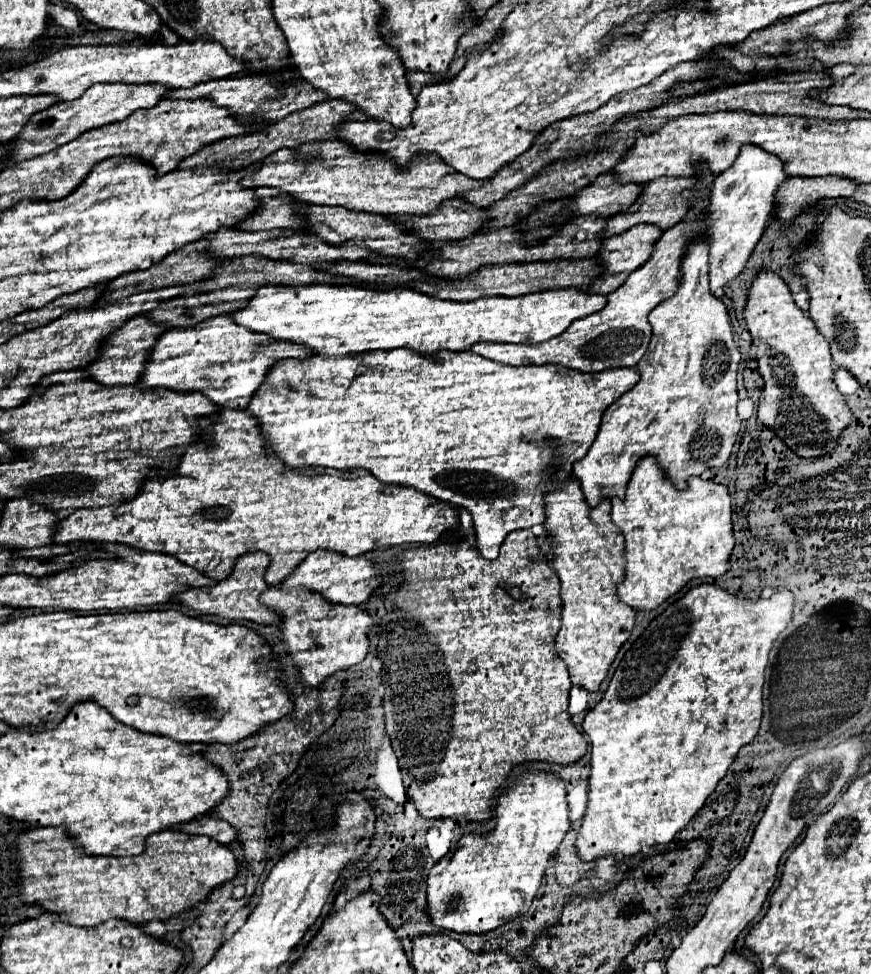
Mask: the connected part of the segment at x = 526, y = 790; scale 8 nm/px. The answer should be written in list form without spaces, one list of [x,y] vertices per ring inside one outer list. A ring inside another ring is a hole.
[[[536,770],[536,772],[520,774],[498,796],[494,816],[496,816],[496,828],[492,832],[464,834],[456,842],[456,846],[450,850],[450,854],[446,854],[446,858],[434,864],[434,868],[430,870],[426,878],[428,914],[432,922],[442,930],[482,934],[482,932],[494,930],[510,922],[518,914],[528,912],[540,888],[548,858],[552,856],[552,852],[556,852],[558,844],[562,842],[564,834],[570,828],[568,804],[566,804],[566,784],[554,772]]]

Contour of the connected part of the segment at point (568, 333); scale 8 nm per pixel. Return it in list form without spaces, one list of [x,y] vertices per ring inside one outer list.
[[[754,144],[740,146],[738,160],[734,160],[734,164],[714,180],[708,212],[690,212],[680,224],[664,230],[658,242],[654,244],[650,258],[638,270],[634,270],[620,288],[608,294],[608,302],[600,312],[574,320],[568,326],[568,330],[564,330],[564,334],[540,344],[482,342],[474,344],[470,350],[474,354],[510,366],[558,364],[578,372],[602,372],[610,368],[636,366],[638,360],[644,356],[652,336],[648,312],[676,292],[680,278],[680,258],[684,254],[686,242],[700,232],[710,236],[710,290],[716,292],[716,288],[726,286],[742,272],[748,256],[758,244],[772,216],[776,190],[784,182],[784,178],[784,162],[778,156]]]

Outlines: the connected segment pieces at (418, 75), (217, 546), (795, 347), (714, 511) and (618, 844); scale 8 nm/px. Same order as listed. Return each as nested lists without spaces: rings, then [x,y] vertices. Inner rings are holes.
[[[408,72],[408,82],[410,82],[412,94],[418,96],[420,90],[422,90],[422,86],[424,86],[424,84],[430,84],[432,78],[426,76],[426,74],[422,74],[422,72]]]
[[[218,410],[214,416],[202,416],[198,418],[200,422],[200,436],[194,444],[190,444],[182,456],[182,460],[178,462],[178,468],[174,470],[150,470],[150,474],[162,474],[162,476],[148,476],[146,482],[140,486],[138,494],[118,506],[108,506],[108,508],[80,508],[74,510],[74,514],[70,514],[68,518],[60,520],[54,526],[52,532],[52,540],[56,544],[66,544],[66,542],[76,542],[76,540],[90,540],[90,542],[120,542],[120,544],[128,544],[134,546],[138,550],[148,550],[148,552],[162,552],[162,554],[170,554],[176,560],[180,560],[182,564],[188,566],[196,566],[196,570],[212,580],[220,580],[226,578],[230,574],[230,568],[234,564],[234,560],[246,552],[266,552],[270,556],[270,566],[266,568],[264,574],[264,582],[266,584],[278,584],[286,578],[286,574],[290,574],[298,562],[302,562],[306,558],[306,554],[316,552],[316,550],[334,550],[340,554],[350,554],[350,556],[360,556],[368,550],[376,550],[376,548],[390,548],[390,546],[398,546],[398,544],[410,544],[410,542],[420,542],[420,544],[432,544],[440,538],[440,534],[448,528],[452,528],[458,522],[458,512],[452,504],[442,502],[438,498],[432,498],[428,494],[422,494],[418,490],[412,488],[400,488],[400,486],[392,486],[392,484],[382,484],[380,480],[376,480],[370,472],[354,468],[354,470],[334,470],[334,468],[288,468],[284,466],[278,458],[272,458],[266,454],[264,450],[264,442],[260,438],[260,430],[258,430],[258,420],[252,418],[252,414],[244,414],[244,410]]]
[[[760,270],[750,284],[744,320],[752,334],[758,368],[764,378],[764,388],[758,402],[758,420],[772,428],[778,438],[782,438],[802,458],[828,454],[836,446],[836,438],[840,436],[840,432],[850,424],[850,408],[846,406],[844,396],[838,392],[832,380],[834,366],[826,338],[822,338],[822,334],[816,330],[814,320],[794,304],[788,284],[772,270]]]
[[[654,456],[640,458],[626,486],[626,496],[622,500],[612,498],[612,522],[620,528],[626,540],[624,580],[618,586],[618,596],[634,610],[654,610],[672,594],[676,594],[682,586],[686,586],[692,578],[718,578],[730,568],[728,558],[734,548],[734,536],[732,500],[728,488],[712,480],[702,480],[700,476],[694,476],[688,480],[688,488],[678,490],[674,482],[666,478],[662,466],[658,466],[658,460]]]
[[[700,584],[690,588],[682,598],[672,602],[660,616],[656,616],[648,628],[640,634],[640,638],[632,644],[632,648],[624,654],[620,666],[616,668],[608,690],[604,692],[602,700],[588,710],[582,728],[590,738],[590,786],[588,786],[588,808],[584,822],[578,832],[578,854],[582,860],[596,860],[600,856],[618,854],[632,856],[642,850],[642,846],[656,846],[656,844],[668,844],[688,822],[690,818],[704,806],[706,798],[714,792],[716,784],[722,780],[722,776],[728,772],[730,764],[734,762],[738,750],[746,746],[758,732],[760,720],[762,720],[762,684],[764,684],[764,670],[768,664],[768,654],[772,650],[774,640],[780,632],[788,628],[792,622],[792,610],[794,610],[794,594],[788,588],[780,588],[772,592],[770,596],[760,596],[756,600],[740,598],[738,594],[730,594],[716,584]]]

